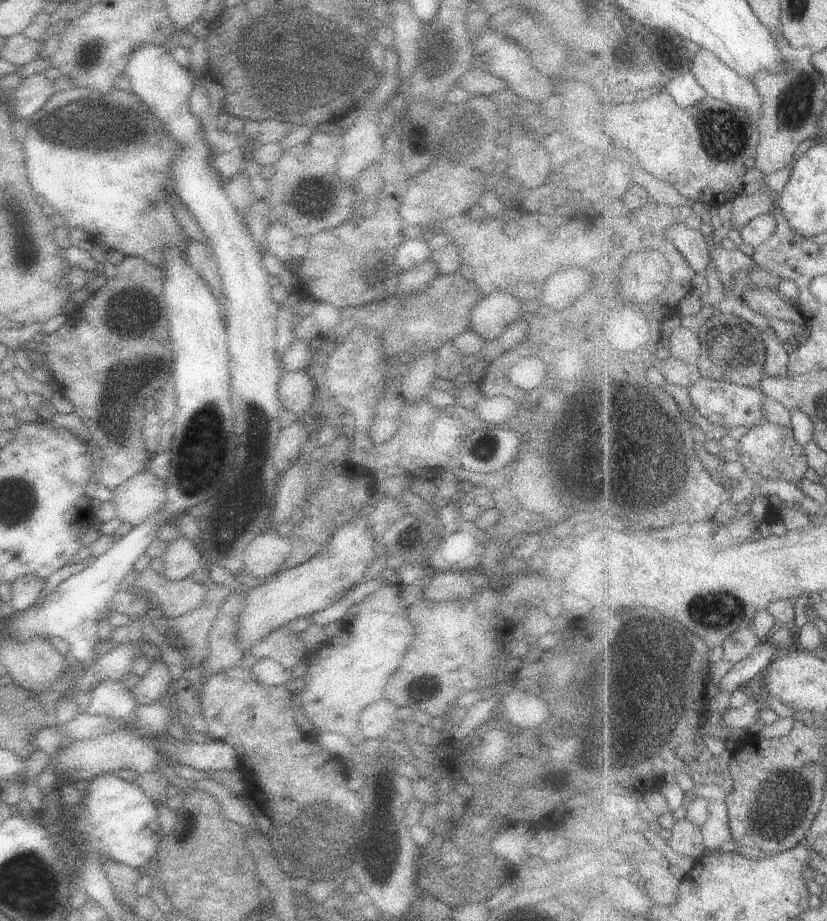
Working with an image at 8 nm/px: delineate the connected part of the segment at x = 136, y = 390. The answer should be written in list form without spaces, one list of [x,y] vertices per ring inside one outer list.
[[[125,256],[122,263],[117,266],[116,274],[114,277],[107,278],[106,284],[100,288],[100,290],[94,292],[91,299],[81,306],[77,306],[75,310],[67,314],[67,320],[61,326],[61,328],[53,334],[47,335],[44,339],[44,343],[48,345],[46,356],[49,360],[50,370],[52,370],[52,376],[62,392],[64,397],[70,400],[73,406],[73,414],[76,414],[84,422],[84,426],[90,430],[90,418],[92,418],[92,434],[94,436],[93,446],[96,446],[97,456],[99,458],[97,464],[97,472],[94,485],[102,485],[110,491],[116,490],[120,484],[124,484],[138,472],[147,470],[150,465],[152,457],[148,453],[143,438],[143,421],[145,420],[144,402],[148,396],[152,396],[156,390],[160,390],[166,383],[168,374],[173,374],[173,361],[174,352],[171,344],[171,337],[169,334],[169,320],[167,312],[167,303],[165,302],[164,295],[164,278],[163,270],[160,270],[158,266],[150,266],[144,258],[138,258],[138,256]]]

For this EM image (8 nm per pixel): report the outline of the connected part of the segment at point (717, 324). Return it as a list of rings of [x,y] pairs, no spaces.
[[[716,311],[699,333],[703,343],[703,356],[697,365],[703,370],[703,377],[721,379],[730,383],[759,387],[763,382],[764,366],[767,362],[767,346],[762,331],[736,314],[722,314]]]

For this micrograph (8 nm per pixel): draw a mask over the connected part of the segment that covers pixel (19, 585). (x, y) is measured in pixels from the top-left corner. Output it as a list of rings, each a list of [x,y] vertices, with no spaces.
[[[22,576],[12,584],[12,600],[8,611],[22,613],[30,610],[45,595],[45,581],[38,576]]]

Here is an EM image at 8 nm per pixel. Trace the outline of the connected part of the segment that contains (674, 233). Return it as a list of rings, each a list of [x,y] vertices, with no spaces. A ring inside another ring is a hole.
[[[676,224],[666,230],[666,238],[680,250],[697,273],[706,273],[712,262],[712,244],[709,231],[705,227],[692,230],[688,224]]]

